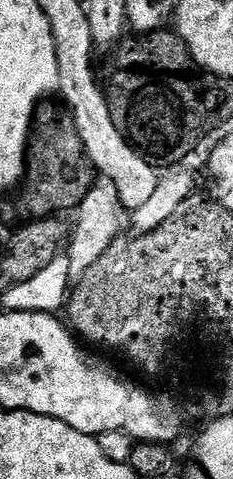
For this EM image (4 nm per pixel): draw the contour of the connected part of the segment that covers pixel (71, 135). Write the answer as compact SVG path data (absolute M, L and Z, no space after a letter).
M41 105L36 111L34 137L26 155L26 177L22 182L24 195L20 198L20 210L28 220L56 216L61 213L59 210L75 211L86 192L90 192L94 181L93 175L88 175L90 163L76 137L76 124L72 121L71 113L48 105Z

